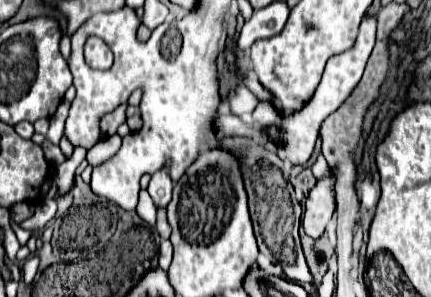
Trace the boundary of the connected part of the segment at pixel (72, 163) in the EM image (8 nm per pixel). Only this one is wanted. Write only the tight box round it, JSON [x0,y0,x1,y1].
[54,148,86,194]

